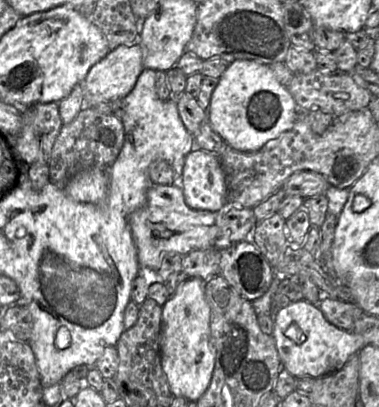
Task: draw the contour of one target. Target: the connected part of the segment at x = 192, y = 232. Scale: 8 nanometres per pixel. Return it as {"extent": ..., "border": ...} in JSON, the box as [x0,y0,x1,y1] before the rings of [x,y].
{"extent":[128,184,221,271],"border":[[[150,184],[145,206],[133,212],[128,220],[140,268],[158,271],[162,260],[170,253],[187,255],[195,250],[219,246],[221,230],[216,224],[218,214],[191,209],[184,200],[183,190],[178,186]]]}

